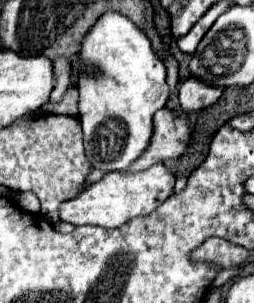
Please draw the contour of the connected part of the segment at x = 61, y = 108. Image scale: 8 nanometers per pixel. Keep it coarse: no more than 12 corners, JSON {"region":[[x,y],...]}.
{"region":[[70,85],[60,103],[45,103],[46,114],[78,115],[78,91]]}

